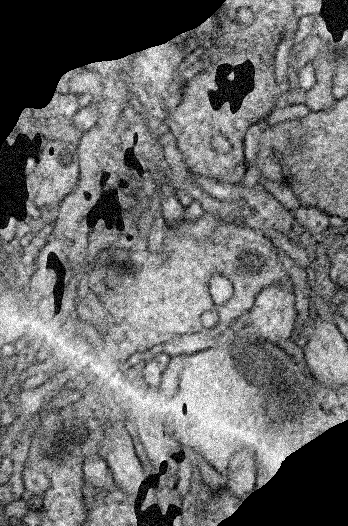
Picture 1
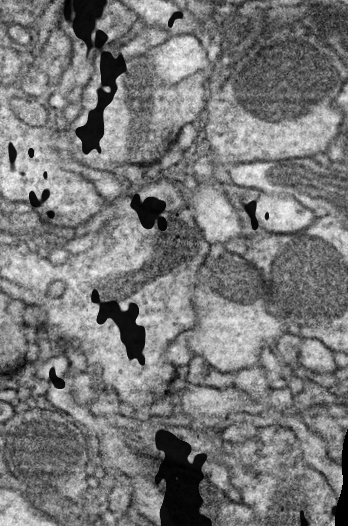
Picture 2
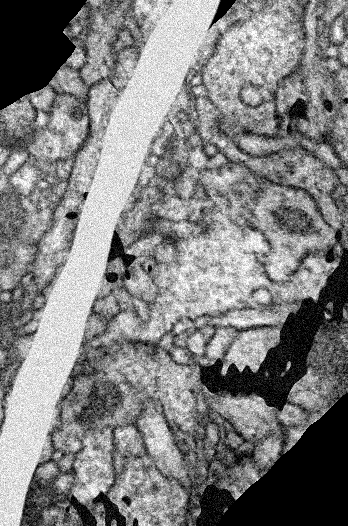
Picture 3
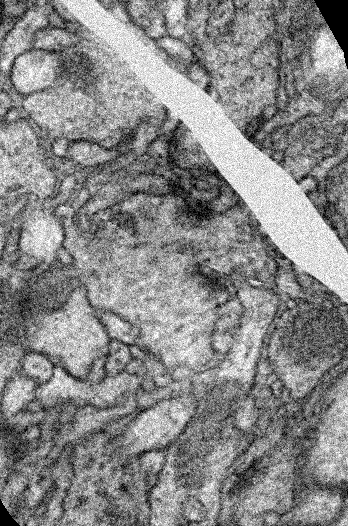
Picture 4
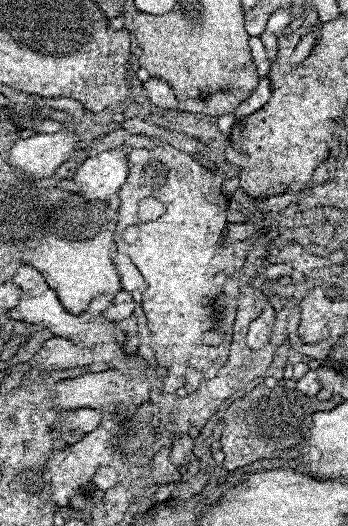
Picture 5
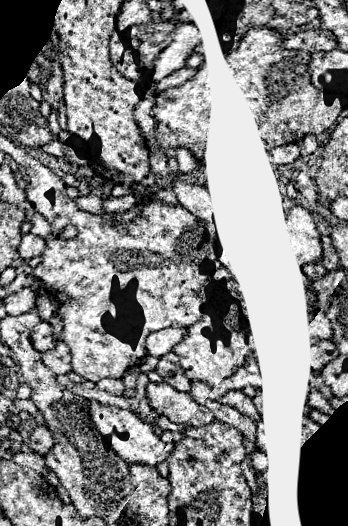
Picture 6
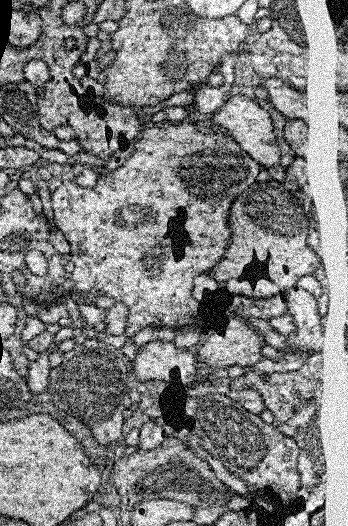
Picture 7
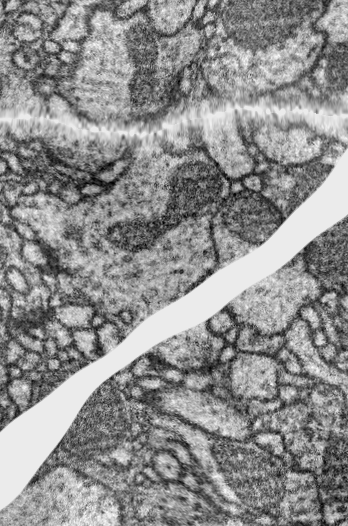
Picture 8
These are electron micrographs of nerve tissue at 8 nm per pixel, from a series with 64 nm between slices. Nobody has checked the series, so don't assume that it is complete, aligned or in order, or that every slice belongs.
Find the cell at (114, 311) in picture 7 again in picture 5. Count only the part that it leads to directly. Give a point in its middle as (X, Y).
(204, 357)

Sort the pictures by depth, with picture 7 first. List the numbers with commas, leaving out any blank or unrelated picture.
7, 8, 2, 6, 4, 5, 1, 3

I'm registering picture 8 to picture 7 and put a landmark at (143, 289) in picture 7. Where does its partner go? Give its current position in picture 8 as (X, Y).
(129, 308)

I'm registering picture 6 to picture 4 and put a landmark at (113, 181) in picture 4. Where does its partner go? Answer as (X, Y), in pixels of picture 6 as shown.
(202, 195)

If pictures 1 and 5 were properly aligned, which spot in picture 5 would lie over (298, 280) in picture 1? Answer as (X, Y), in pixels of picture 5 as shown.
(114, 140)

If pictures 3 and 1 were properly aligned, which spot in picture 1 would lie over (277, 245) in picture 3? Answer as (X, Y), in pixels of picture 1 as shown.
(238, 287)

